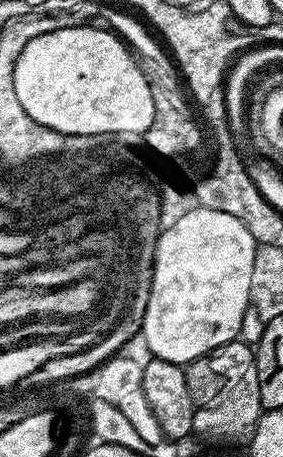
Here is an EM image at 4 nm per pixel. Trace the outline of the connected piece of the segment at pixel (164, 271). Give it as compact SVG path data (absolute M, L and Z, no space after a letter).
M201 205L198 210L181 217L176 224L163 229L155 248L151 294L140 333L153 357L185 364L214 354L239 337L238 329L246 318L246 309L250 310L252 306L249 289L255 249L252 232L248 232L242 218L231 211L218 211Z

